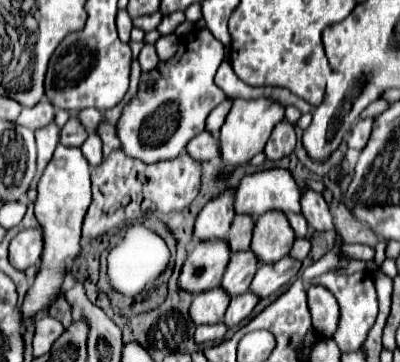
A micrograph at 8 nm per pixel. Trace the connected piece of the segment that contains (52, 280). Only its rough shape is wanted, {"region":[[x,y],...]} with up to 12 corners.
{"region":[[58,145],[40,177],[34,213],[42,267],[24,321],[58,297],[80,253],[90,163]]}

